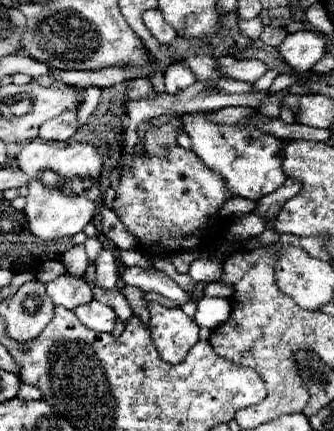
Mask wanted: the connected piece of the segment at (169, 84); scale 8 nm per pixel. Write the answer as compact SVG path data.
M176 61L174 65L170 65L168 71L166 71L166 75L164 75L166 93L170 93L170 95L176 95L178 91L184 91L184 89L190 87L194 81L196 81L194 73L192 73L182 61Z

